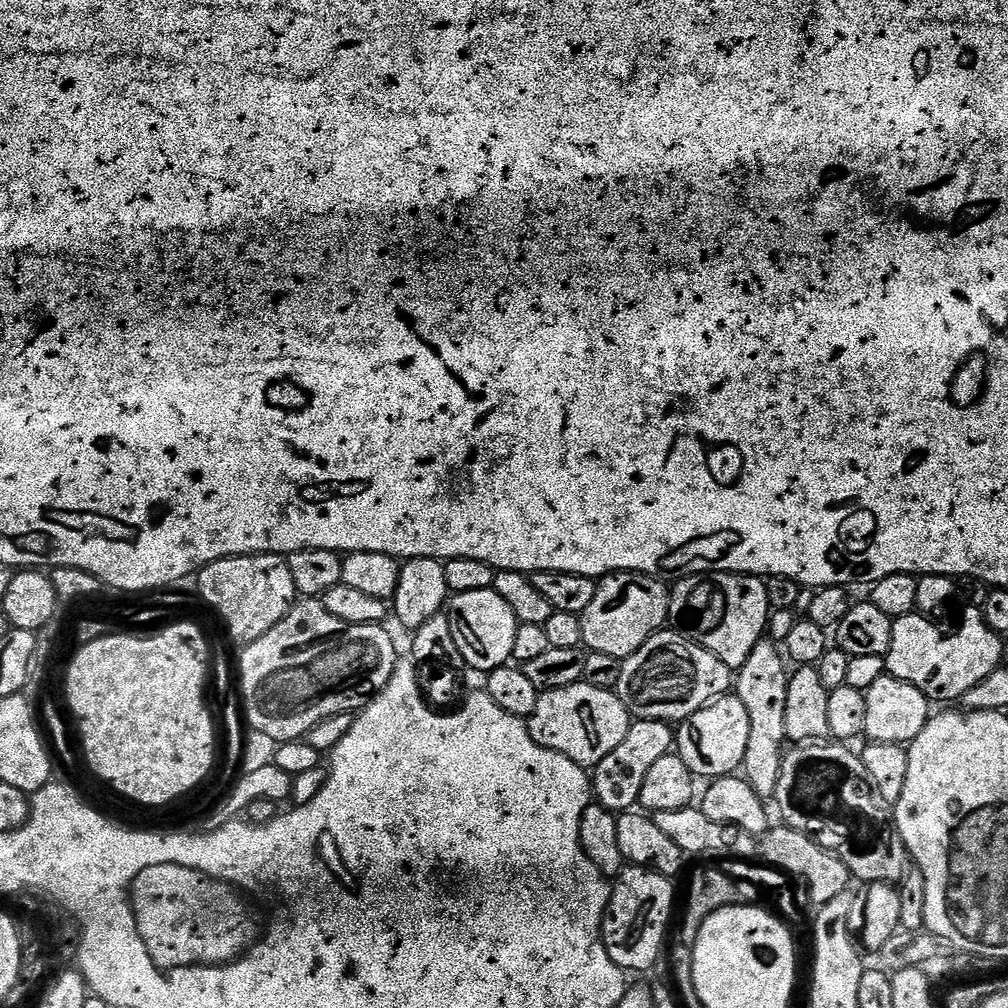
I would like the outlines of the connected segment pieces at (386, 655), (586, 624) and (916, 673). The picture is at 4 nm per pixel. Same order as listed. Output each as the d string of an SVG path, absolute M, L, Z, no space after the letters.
M304 598L292 605L274 632L264 636L244 658L245 692L248 694L247 727L270 734L271 738L283 742L307 737L308 731L318 722L334 714L356 714L372 697L390 682L398 663L396 644L379 624L351 624L334 618L326 610L323 599Z
M618 572L605 576L596 585L594 599L590 606L580 613L582 622L583 647L598 654L610 654L610 658L618 658L621 662L633 656L650 637L661 631L669 623L668 602L670 588L663 579L654 576L645 576L643 572Z
M979 607L968 608L960 620L957 632L943 632L929 617L919 614L911 616L897 616L892 622L892 637L890 650L886 657L887 675L898 678L928 697L929 701L956 700L959 701L966 694L966 690L974 690L982 678L986 678L994 669L1001 667L1004 656L1004 644L1001 633L994 631L984 619L984 613Z

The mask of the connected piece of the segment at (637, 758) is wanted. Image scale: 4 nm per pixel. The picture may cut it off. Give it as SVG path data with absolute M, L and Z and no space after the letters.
M633 719L626 738L622 738L622 742L618 742L618 746L614 746L614 750L610 750L610 754L606 754L606 758L602 758L591 773L595 803L617 814L635 809L639 805L642 782L650 766L654 766L658 758L669 755L673 748L674 728L669 721Z

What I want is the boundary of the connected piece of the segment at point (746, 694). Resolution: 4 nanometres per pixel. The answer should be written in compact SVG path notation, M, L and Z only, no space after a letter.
M765 638L756 643L754 650L750 650L750 658L746 658L734 676L734 695L740 699L742 706L746 706L746 714L750 714L750 739L746 745L742 775L765 802L775 797L778 774L786 751L786 690L789 675L790 668L782 655L781 645L777 641L775 644L771 638Z

